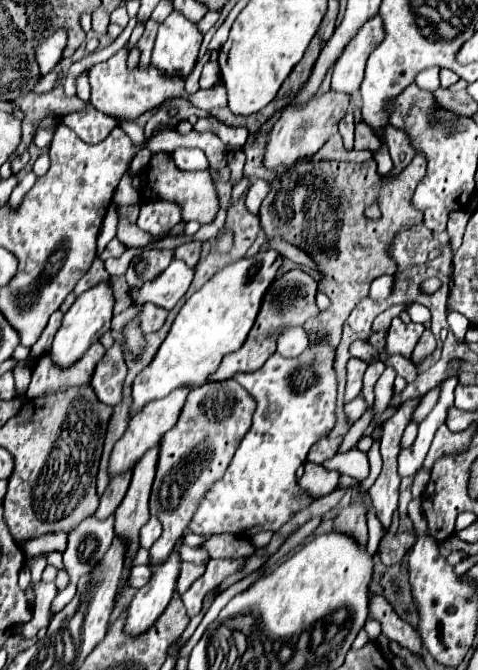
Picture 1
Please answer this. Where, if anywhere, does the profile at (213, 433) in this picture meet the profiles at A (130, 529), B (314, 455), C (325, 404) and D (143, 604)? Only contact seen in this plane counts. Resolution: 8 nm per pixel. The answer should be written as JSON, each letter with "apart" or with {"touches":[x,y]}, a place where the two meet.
{"A":{"touches":[154,479]},"B":"apart","C":{"touches":[232,455]},"D":{"touches":[169,554]}}

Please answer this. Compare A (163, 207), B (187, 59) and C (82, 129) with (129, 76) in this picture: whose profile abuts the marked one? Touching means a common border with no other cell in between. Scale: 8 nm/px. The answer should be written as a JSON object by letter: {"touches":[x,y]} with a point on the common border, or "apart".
{"A":"apart","B":{"touches":[167,73]},"C":{"touches":[103,112]}}

